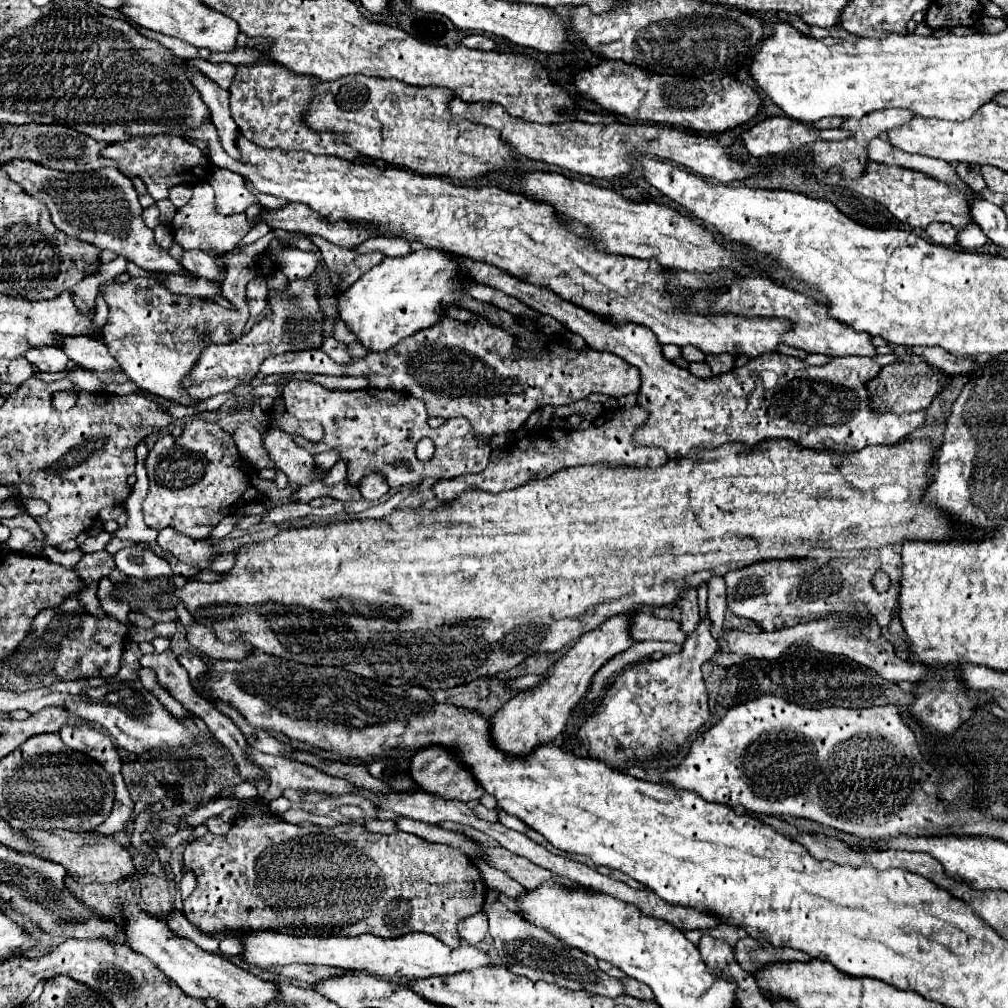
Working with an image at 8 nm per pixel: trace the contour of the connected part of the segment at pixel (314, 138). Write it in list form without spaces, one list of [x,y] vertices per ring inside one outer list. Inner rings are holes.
[[[263,55],[263,63],[253,67],[237,67],[237,75],[229,87],[231,93],[231,117],[239,131],[253,143],[263,147],[279,147],[285,151],[309,151],[317,155],[335,155],[343,159],[357,159],[357,151],[335,141],[329,133],[319,135],[301,125],[301,115],[309,109],[313,97],[315,77],[295,75]]]

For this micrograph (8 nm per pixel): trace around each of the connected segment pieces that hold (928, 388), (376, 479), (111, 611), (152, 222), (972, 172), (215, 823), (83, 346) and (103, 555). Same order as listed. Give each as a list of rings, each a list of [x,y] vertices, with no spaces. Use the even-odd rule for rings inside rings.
[[[911,357],[911,359],[905,359],[905,361],[895,361],[895,363],[891,363],[891,365],[885,365],[885,367],[879,371],[879,375],[873,377],[871,381],[867,381],[867,385],[865,385],[865,389],[867,389],[867,393],[869,393],[869,407],[871,407],[871,411],[873,411],[875,415],[885,415],[885,413],[903,415],[903,413],[921,411],[921,409],[925,409],[925,407],[933,401],[933,397],[935,397],[937,391],[941,389],[941,385],[939,385],[939,379],[941,379],[941,377],[943,377],[943,381],[945,381],[945,375],[943,375],[939,369],[927,365],[927,363],[925,363],[923,359],[919,359],[919,357]]]
[[[367,475],[365,479],[361,479],[361,483],[357,485],[363,499],[367,501],[379,501],[389,493],[389,485],[381,479],[381,475]]]
[[[98,596],[101,607],[110,616],[115,617],[119,621],[128,622],[127,615],[129,613],[129,603],[126,600],[117,599],[112,602],[111,596]]]
[[[157,205],[143,211],[143,221],[145,221],[145,225],[149,229],[155,229],[159,225],[159,209],[157,209]]]
[[[959,163],[957,165],[957,175],[961,175],[961,179],[971,187],[975,189],[977,193],[981,193],[987,185],[981,177],[981,167],[975,165],[975,163]]]
[[[211,817],[211,819],[207,819],[205,823],[207,823],[207,827],[209,827],[209,831],[211,831],[213,835],[227,835],[227,833],[231,831],[231,823],[221,821],[219,817]]]
[[[77,335],[77,337],[63,337],[63,339],[55,339],[57,347],[65,351],[65,355],[69,359],[73,359],[75,363],[89,367],[89,369],[97,369],[97,371],[107,371],[107,367],[117,367],[117,363],[113,363],[111,355],[107,353],[107,347],[103,345],[103,341],[93,341],[85,335]]]
[[[97,551],[97,553],[87,553],[77,565],[77,573],[81,575],[83,579],[83,587],[87,587],[87,583],[93,583],[93,581],[99,581],[101,577],[109,575],[111,569],[115,567],[115,561],[113,557],[107,553],[107,551]]]

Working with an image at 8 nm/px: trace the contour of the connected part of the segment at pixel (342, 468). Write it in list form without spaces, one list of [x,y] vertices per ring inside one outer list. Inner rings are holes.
[[[342,459],[339,460],[327,473],[322,481],[326,485],[333,485],[335,482],[339,483],[346,479],[347,464]]]

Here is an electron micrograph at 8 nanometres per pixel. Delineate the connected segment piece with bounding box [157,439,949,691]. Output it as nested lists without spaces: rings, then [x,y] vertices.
[[[771,439],[759,443],[753,449],[747,449],[741,443],[727,443],[717,449],[693,449],[683,461],[669,459],[661,469],[607,469],[603,465],[585,465],[585,467],[567,467],[559,469],[545,479],[529,481],[517,489],[489,493],[481,489],[467,489],[459,493],[451,505],[441,507],[437,511],[415,511],[415,509],[397,509],[385,519],[367,519],[367,521],[339,521],[331,525],[315,525],[315,527],[299,527],[277,533],[269,541],[247,543],[239,547],[235,555],[235,567],[223,573],[217,581],[205,583],[199,579],[189,579],[181,589],[171,585],[167,591],[157,595],[157,603],[161,611],[173,609],[183,603],[185,609],[195,617],[199,625],[211,627],[219,641],[243,641],[251,643],[255,649],[275,655],[281,659],[307,663],[307,665],[333,665],[355,675],[375,679],[389,685],[421,685],[429,691],[449,689],[463,685],[467,681],[475,681],[479,677],[497,675],[501,671],[509,671],[517,667],[527,657],[539,651],[559,651],[565,645],[573,643],[585,631],[595,629],[605,619],[623,613],[633,607],[661,607],[671,605],[679,599],[681,587],[707,581],[713,573],[725,575],[727,571],[745,567],[763,559],[785,559],[785,557],[805,557],[813,547],[827,549],[867,549],[867,547],[883,547],[891,543],[903,543],[905,539],[945,539],[949,535],[949,523],[945,523],[945,515],[937,515],[937,511],[929,511],[925,503],[921,503],[921,495],[929,483],[929,461],[933,461],[933,453],[929,443],[899,441],[897,445],[885,447],[865,447],[851,455],[835,455],[833,451],[815,451],[805,449],[793,443],[791,439]]]

